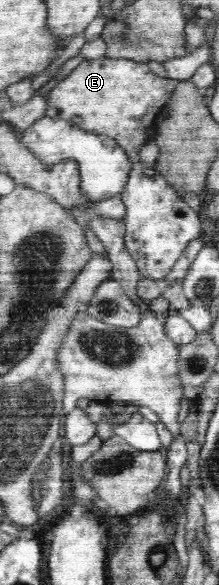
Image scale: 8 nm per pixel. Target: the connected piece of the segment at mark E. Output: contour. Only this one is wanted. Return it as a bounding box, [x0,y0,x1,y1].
[45,55,178,163]

